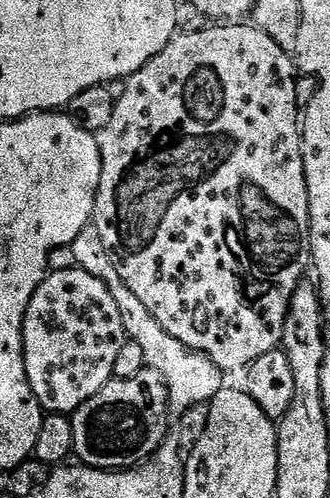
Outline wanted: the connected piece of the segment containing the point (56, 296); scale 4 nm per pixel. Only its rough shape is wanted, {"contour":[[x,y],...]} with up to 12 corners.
{"contour":[[58,270],[22,321],[28,384],[73,415],[126,329],[97,274]]}

